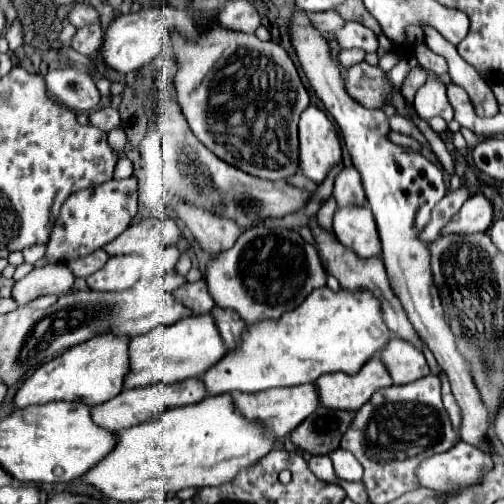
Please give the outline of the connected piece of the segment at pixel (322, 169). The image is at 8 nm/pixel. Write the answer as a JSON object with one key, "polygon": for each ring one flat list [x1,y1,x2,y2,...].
{"polygon":[[310,105,300,117,298,139,300,139,298,173,306,175,308,179,320,185,328,171,342,157,336,127,322,109]]}

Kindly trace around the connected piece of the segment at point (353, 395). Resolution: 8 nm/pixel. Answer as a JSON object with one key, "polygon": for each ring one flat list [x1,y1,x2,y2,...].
{"polygon":[[374,355,358,375,328,373,316,381,320,387,320,405,348,411,358,411,378,389,390,387,392,383,388,369,378,355]]}

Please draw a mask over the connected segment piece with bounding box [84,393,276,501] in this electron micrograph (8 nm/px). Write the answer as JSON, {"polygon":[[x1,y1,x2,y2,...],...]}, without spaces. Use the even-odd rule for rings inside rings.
{"polygon":[[208,395,200,403,184,405,184,407,168,407,156,419,122,429,118,433,116,449,106,455,92,471,84,475,86,483,96,485,104,497,116,501,142,501,148,499,152,493,166,493,166,491,180,491,188,487,220,487,230,483,238,471,254,467,262,457,266,457,276,447,276,437,268,435,268,427,258,419,248,419,242,411,234,405,232,395]]}

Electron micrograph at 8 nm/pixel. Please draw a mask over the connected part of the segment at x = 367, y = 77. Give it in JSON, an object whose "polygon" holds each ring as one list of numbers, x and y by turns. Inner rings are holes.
{"polygon":[[366,61,356,63,344,69,346,81,344,87,348,95,364,107,376,109,382,105,384,99,390,99,390,85,382,69,368,65]]}

